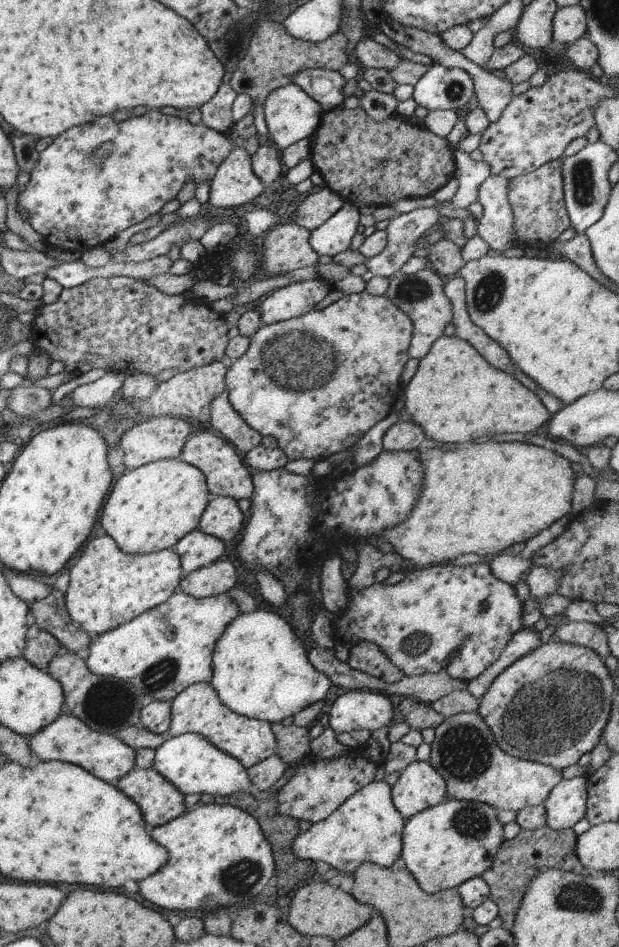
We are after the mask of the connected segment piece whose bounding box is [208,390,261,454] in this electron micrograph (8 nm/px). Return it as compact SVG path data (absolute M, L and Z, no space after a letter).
M225 390L211 400L208 422L236 452L244 454L260 445L260 435L249 428L231 408Z

